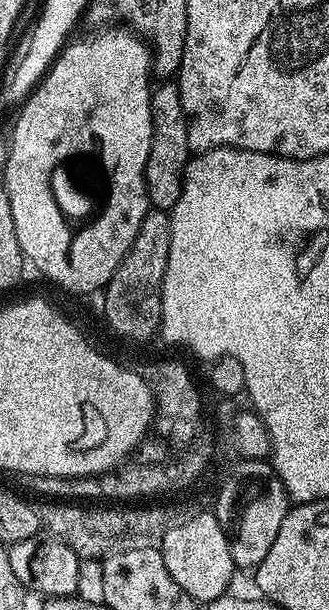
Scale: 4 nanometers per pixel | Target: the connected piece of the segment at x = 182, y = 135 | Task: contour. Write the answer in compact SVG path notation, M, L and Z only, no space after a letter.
M162 81L153 88L152 105L152 149L148 153L146 166L146 197L151 208L169 212L176 205L182 188L182 170L192 158L188 145L188 125L184 105L180 101L180 89L177 82Z

